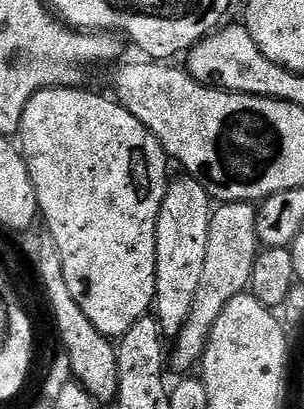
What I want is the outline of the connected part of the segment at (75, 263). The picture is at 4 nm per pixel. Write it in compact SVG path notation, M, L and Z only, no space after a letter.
M44 91L35 93L33 99L25 107L25 115L21 119L17 137L21 142L23 160L31 172L31 182L39 200L39 211L42 220L47 220L45 229L56 240L57 251L60 252L61 266L64 268L66 286L72 292L73 299L88 316L97 331L106 335L121 335L127 327L135 322L136 317L144 316L145 311L153 305L153 278L157 267L157 219L159 218L159 202L167 193L171 182L169 175L169 158L159 148L159 141L143 125L136 122L118 100L103 101L99 93L79 93L83 91Z

